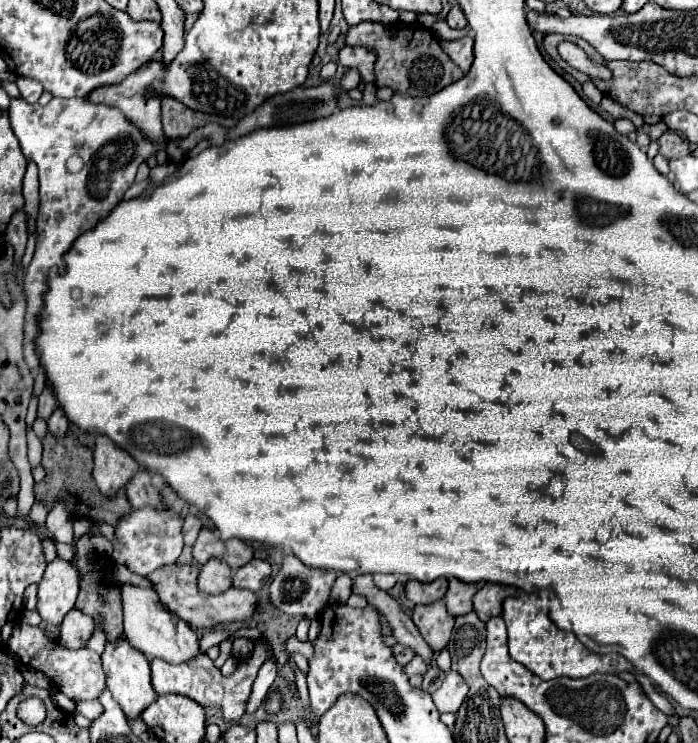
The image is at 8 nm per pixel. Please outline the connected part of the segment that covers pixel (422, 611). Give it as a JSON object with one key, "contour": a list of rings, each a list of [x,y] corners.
{"contour":[[[444,600],[428,606],[416,606],[412,620],[434,652],[440,652],[448,644],[450,632],[454,628],[454,618],[448,614]]]}

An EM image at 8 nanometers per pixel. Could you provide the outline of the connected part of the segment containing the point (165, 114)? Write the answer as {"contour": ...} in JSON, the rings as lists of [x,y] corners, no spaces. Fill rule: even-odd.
{"contour":[[[160,96],[162,102],[162,124],[164,134],[168,140],[180,140],[186,138],[192,130],[206,126],[212,122],[212,116],[200,114],[184,106],[182,102],[174,100],[172,96]]]}

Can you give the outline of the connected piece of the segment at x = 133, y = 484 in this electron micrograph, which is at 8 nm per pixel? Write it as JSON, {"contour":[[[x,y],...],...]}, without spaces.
{"contour":[[[146,468],[138,470],[136,476],[132,480],[128,480],[124,490],[126,490],[126,496],[134,508],[140,508],[140,506],[156,506],[158,508],[158,506],[162,506],[160,490],[154,488],[152,474]]]}

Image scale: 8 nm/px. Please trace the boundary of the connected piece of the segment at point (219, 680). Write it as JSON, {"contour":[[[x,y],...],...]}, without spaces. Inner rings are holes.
{"contour":[[[260,636],[256,642],[254,642],[254,652],[252,656],[240,664],[236,668],[236,672],[232,676],[222,676],[220,670],[214,666],[214,662],[206,656],[206,654],[198,654],[194,660],[186,662],[186,664],[168,664],[166,660],[160,660],[160,658],[154,658],[150,662],[150,668],[152,668],[152,686],[158,694],[182,694],[182,696],[188,696],[192,700],[196,700],[198,704],[202,704],[204,708],[206,706],[216,706],[216,708],[222,708],[224,712],[224,720],[226,722],[236,722],[236,718],[240,718],[244,714],[244,708],[246,708],[246,700],[250,696],[250,690],[252,690],[252,682],[258,674],[258,668],[266,662],[268,658],[268,646],[270,646],[270,640],[266,636]]]}

